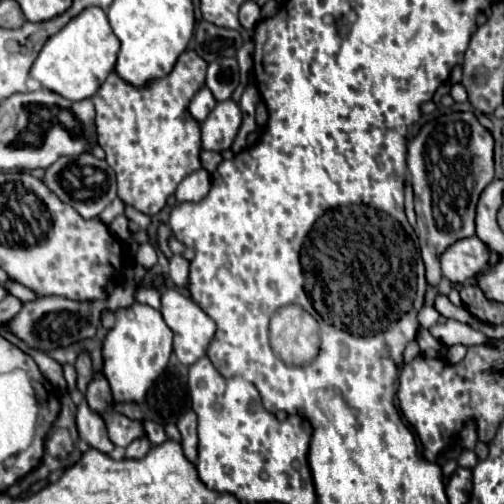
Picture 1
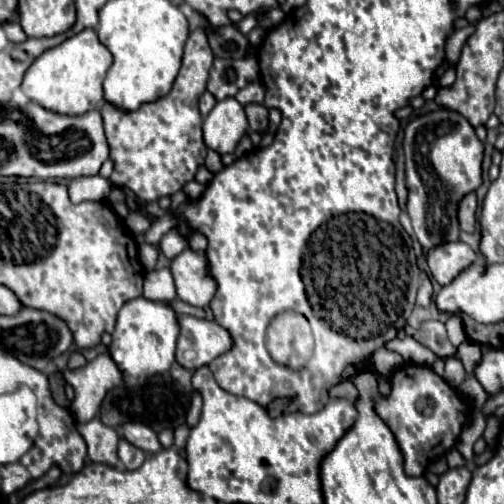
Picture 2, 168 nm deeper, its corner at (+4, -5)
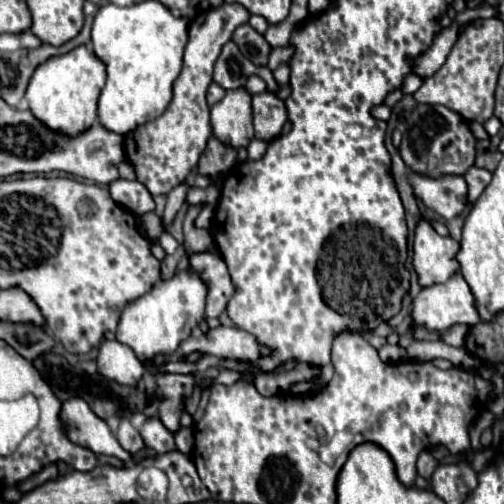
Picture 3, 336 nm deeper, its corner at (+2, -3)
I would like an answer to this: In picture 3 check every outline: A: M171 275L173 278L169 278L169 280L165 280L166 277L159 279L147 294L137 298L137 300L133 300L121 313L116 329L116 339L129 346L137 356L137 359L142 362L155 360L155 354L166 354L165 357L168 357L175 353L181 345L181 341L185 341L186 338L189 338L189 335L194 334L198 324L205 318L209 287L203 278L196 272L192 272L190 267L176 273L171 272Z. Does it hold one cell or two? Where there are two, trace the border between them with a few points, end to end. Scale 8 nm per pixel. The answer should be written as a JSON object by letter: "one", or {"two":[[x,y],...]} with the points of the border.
{"A":"one"}

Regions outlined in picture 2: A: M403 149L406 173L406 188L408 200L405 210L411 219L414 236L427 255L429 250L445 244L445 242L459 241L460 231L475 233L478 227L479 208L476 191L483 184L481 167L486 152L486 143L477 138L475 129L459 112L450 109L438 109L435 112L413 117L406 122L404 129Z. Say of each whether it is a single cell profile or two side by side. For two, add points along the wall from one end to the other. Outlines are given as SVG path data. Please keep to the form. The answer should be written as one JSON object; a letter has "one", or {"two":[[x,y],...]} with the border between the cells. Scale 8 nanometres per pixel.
{"A":{"two":[[473,191],[469,192],[458,203],[460,230]]}}

